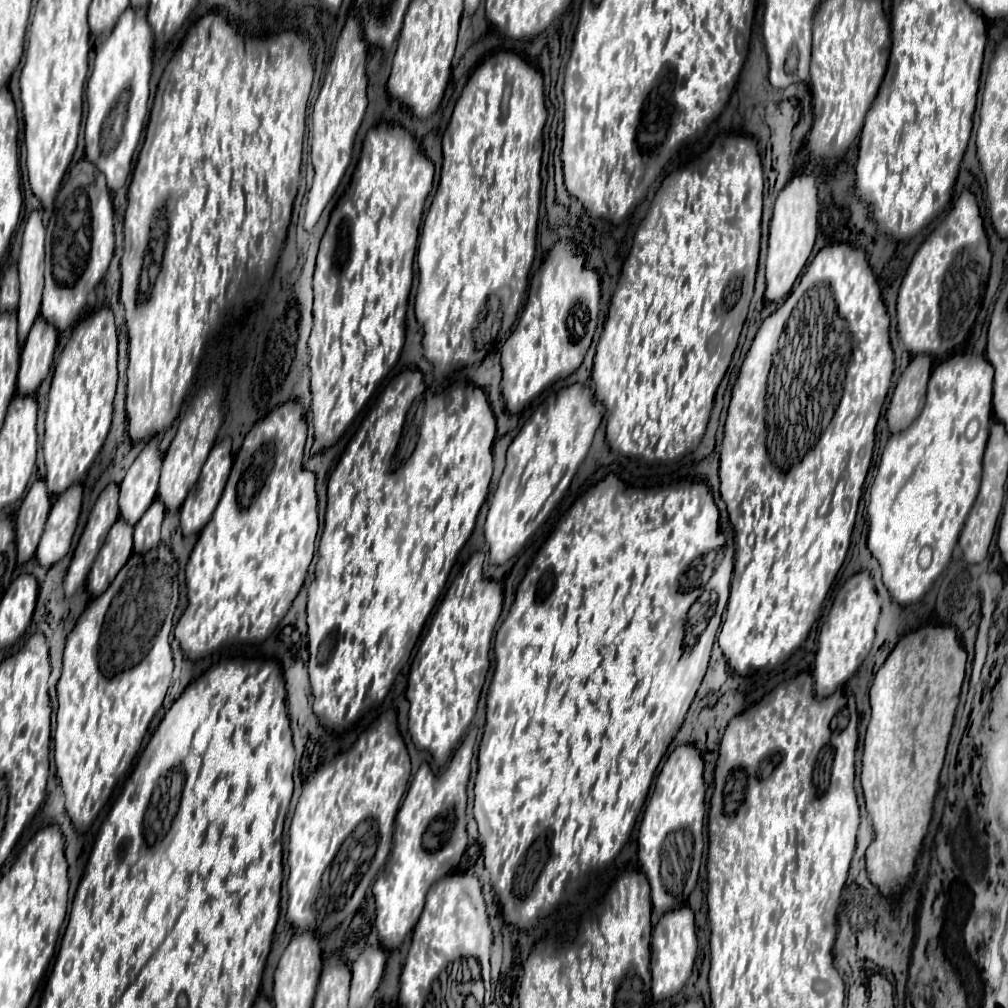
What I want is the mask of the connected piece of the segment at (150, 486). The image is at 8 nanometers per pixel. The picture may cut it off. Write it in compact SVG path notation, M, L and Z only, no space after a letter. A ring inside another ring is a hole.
M153 437L129 467L121 483L119 497L121 517L129 525L135 525L137 519L141 519L141 515L149 509L149 503L153 503L157 497L161 461L163 457L159 453L159 437Z

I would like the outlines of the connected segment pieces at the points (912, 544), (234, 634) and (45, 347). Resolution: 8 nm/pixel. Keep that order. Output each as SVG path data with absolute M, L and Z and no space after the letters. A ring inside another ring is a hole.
M975 353L953 355L951 359L943 361L929 379L927 403L921 415L907 431L891 435L883 449L879 471L871 487L867 547L881 565L883 583L889 589L891 599L899 605L911 605L915 601L921 601L935 583L935 579L949 565L953 549L959 541L959 533L977 499L977 491L981 487L983 453L991 427L993 375L995 371L991 363ZM925 545L933 549L933 561L927 569L921 569L917 559L919 551Z
M281 409L259 421L247 433L235 457L223 497L211 521L201 531L195 549L189 557L185 575L187 607L181 613L179 623L175 627L175 639L179 641L183 653L191 661L199 661L205 655L228 644L231 646L232 643L265 641L271 635L271 631L279 625L279 621L285 617L293 599L297 597L297 593L305 583L307 569L315 553L315 537L319 531L315 475L311 471L305 471L301 465L303 447L307 439L307 427L303 417L299 417L299 443L293 449L277 447L275 437L279 421L281 421Z
M37 319L27 343L21 351L21 367L17 377L17 395L33 395L41 381L49 375L53 355L57 349L57 329L45 319Z

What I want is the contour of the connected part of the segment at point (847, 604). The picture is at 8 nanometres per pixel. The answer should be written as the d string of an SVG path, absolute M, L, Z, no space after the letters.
M861 571L853 575L839 589L833 601L833 607L819 633L819 649L815 655L815 671L813 671L815 693L819 699L833 695L837 687L847 683L855 675L855 671L859 669L859 665L871 651L871 645L875 639L875 625L879 619L879 609L881 609L881 603L879 603L869 571Z

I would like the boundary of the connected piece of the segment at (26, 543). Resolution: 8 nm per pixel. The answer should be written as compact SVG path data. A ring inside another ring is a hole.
M35 481L17 513L17 563L27 563L39 545L51 509L49 491L43 481Z

